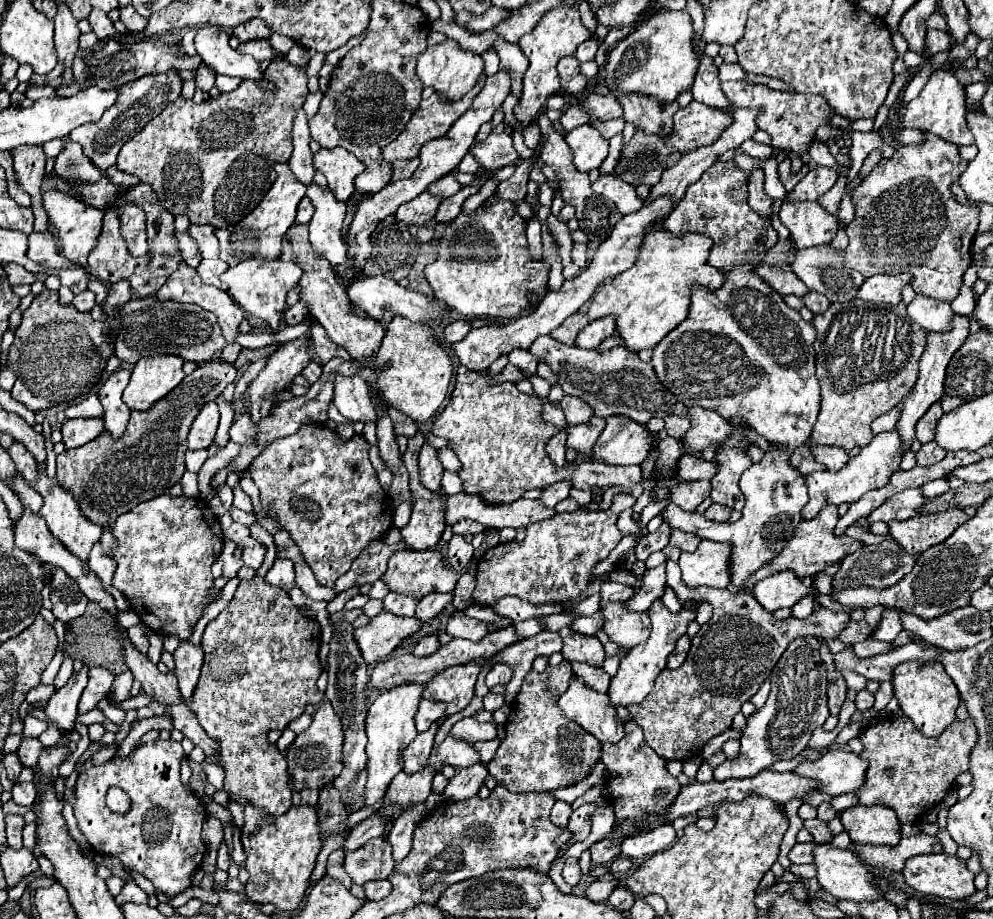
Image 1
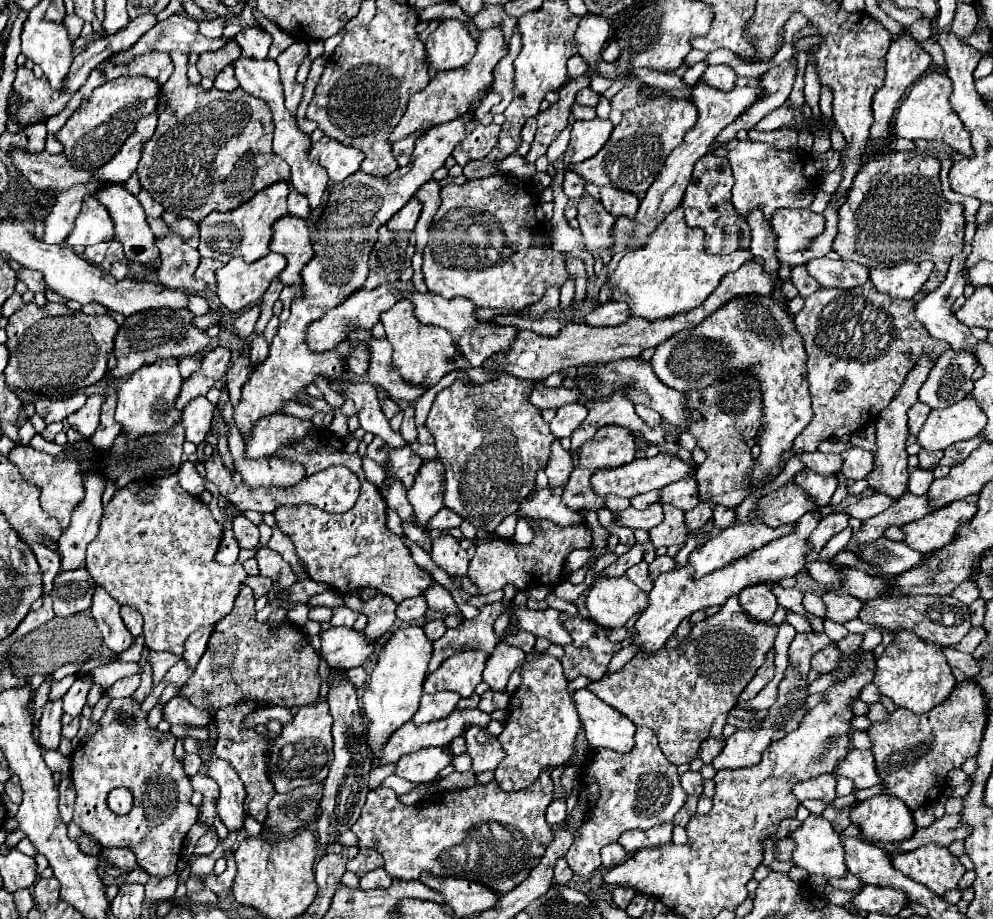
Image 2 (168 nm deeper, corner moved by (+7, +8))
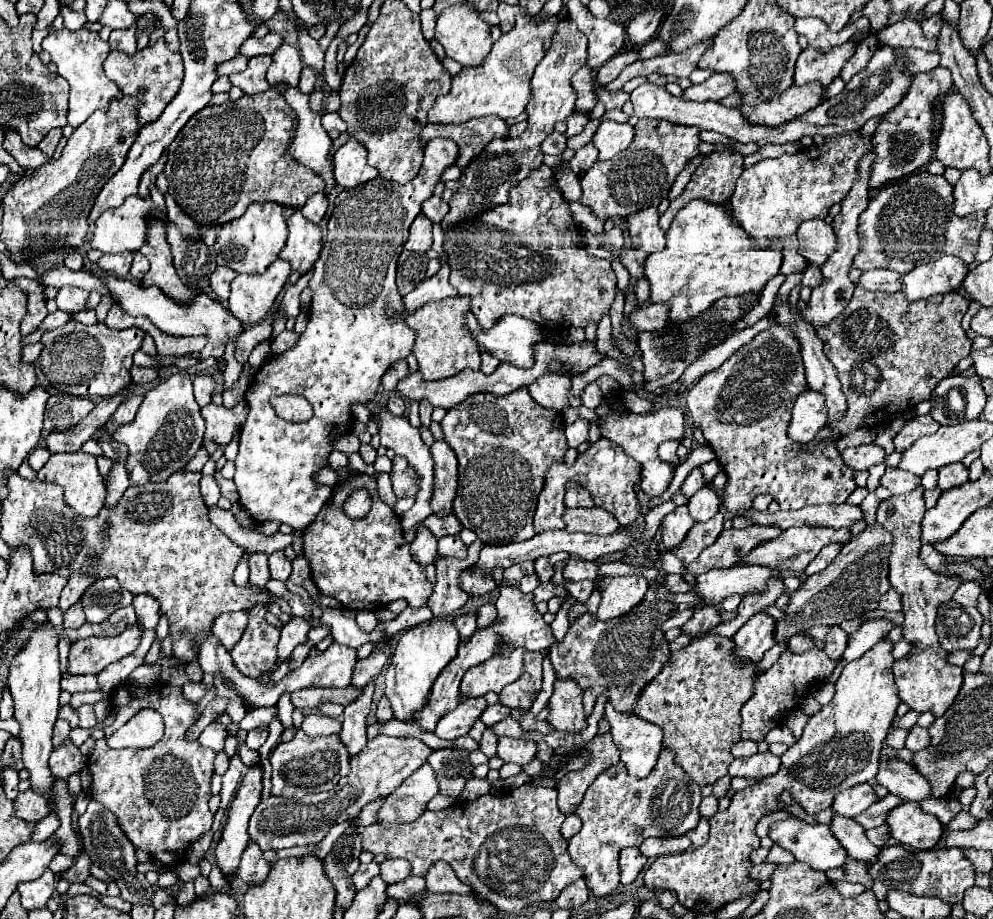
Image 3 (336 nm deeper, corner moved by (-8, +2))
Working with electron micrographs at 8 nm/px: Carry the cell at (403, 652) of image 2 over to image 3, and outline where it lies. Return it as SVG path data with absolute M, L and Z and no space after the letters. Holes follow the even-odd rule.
M433 618L433 622L419 624L401 634L399 642L395 644L391 664L385 674L385 678L387 678L385 696L389 698L397 720L413 722L413 714L419 708L423 708L435 678L457 656L457 648L459 648L459 632L457 632L453 620L449 620L449 618Z

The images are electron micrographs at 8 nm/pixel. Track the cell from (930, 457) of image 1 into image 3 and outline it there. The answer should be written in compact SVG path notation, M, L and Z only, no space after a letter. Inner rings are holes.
M961 462L947 464L947 468L939 470L939 488L943 492L957 488L957 486L963 486L965 482L969 482L969 470Z

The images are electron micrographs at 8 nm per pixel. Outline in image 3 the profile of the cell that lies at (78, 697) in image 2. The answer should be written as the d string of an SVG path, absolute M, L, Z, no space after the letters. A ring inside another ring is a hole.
M81 706L81 708L77 708L77 714L79 714L79 720L81 720L79 728L93 728L97 724L93 706Z

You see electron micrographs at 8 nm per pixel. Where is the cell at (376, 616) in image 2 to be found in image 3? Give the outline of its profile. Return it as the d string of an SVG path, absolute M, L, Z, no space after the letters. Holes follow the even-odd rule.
M389 642L381 652L373 652L373 654L367 656L365 660L359 660L359 662L355 664L355 670L353 670L351 686L353 686L353 688L363 688L369 680L377 678L389 658L391 658L391 642Z

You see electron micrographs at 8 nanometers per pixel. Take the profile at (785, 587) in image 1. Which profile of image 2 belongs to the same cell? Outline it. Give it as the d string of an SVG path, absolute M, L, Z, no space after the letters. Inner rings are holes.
M760 582L760 584L752 584L752 586L744 588L738 594L740 604L750 614L750 618L760 620L760 622L768 622L772 618L772 614L776 612L776 606L778 606L772 586L774 586L772 582Z

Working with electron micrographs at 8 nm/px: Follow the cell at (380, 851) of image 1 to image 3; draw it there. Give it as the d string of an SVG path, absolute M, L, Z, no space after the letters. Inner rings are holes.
M385 860L381 864L381 876L387 884L401 882L403 878L411 876L411 862L409 860Z

